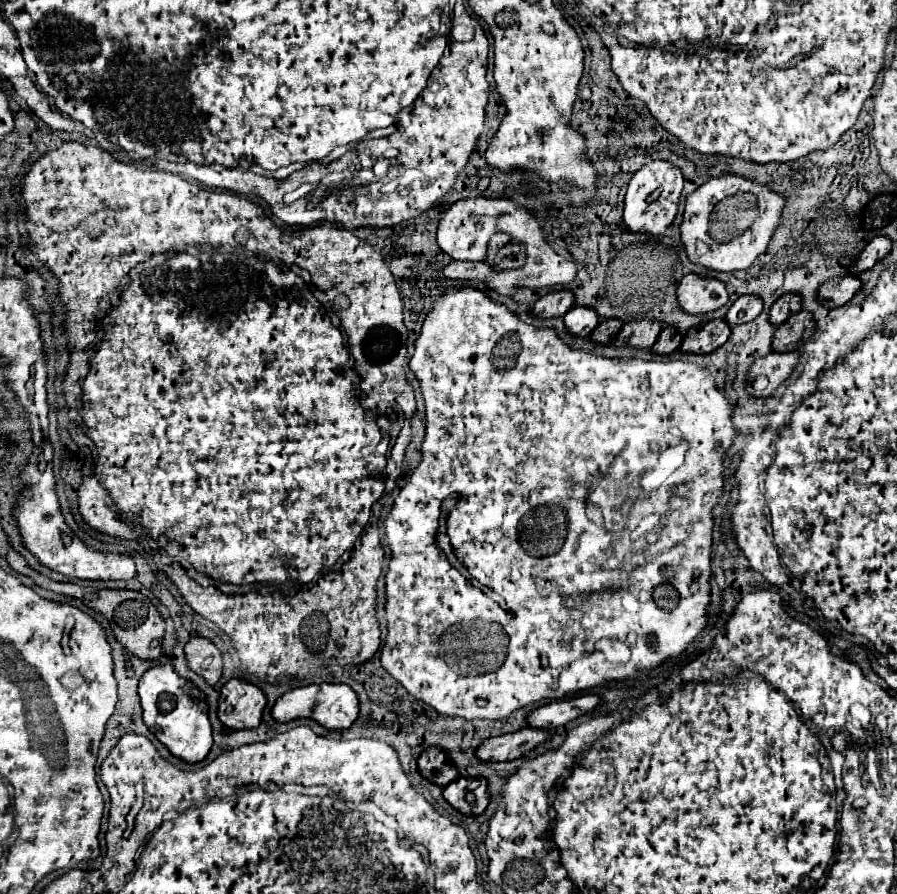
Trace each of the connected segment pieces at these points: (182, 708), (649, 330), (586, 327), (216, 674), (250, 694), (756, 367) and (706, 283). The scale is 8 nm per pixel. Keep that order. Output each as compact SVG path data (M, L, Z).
M154 665L140 679L138 695L142 699L146 727L170 749L172 755L188 763L198 763L208 755L212 747L212 725L208 719L206 695L198 691L194 685L190 685L194 697L186 695L184 693L186 683L188 681L180 677L172 665Z
M640 319L640 321L630 321L626 323L618 337L616 337L616 345L622 347L622 345L630 345L630 347L652 347L654 341L658 339L660 331L662 331L664 323L662 321L652 321L652 319Z
M574 305L566 315L564 315L566 329L574 335L586 337L592 333L592 329L598 325L598 313L592 307L584 305Z
M192 637L186 647L186 659L194 673L204 677L210 685L218 683L222 675L222 653L218 647L206 637Z
M244 679L224 683L218 699L218 717L230 729L254 729L262 721L266 707L264 691Z
M798 351L792 353L770 353L762 359L758 359L750 369L748 369L748 381L754 379L756 375L766 375L768 377L768 389L763 391L763 397L768 397L792 375L800 359Z
M688 273L676 291L678 303L686 313L700 315L728 303L728 289L720 279Z

